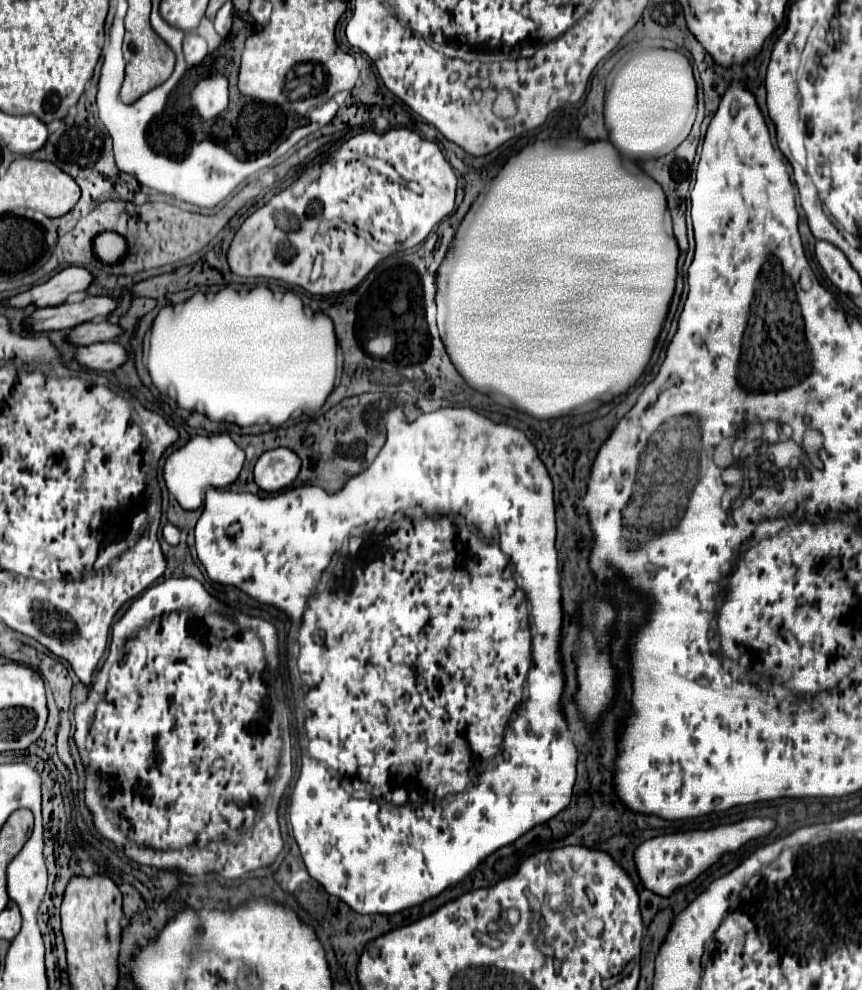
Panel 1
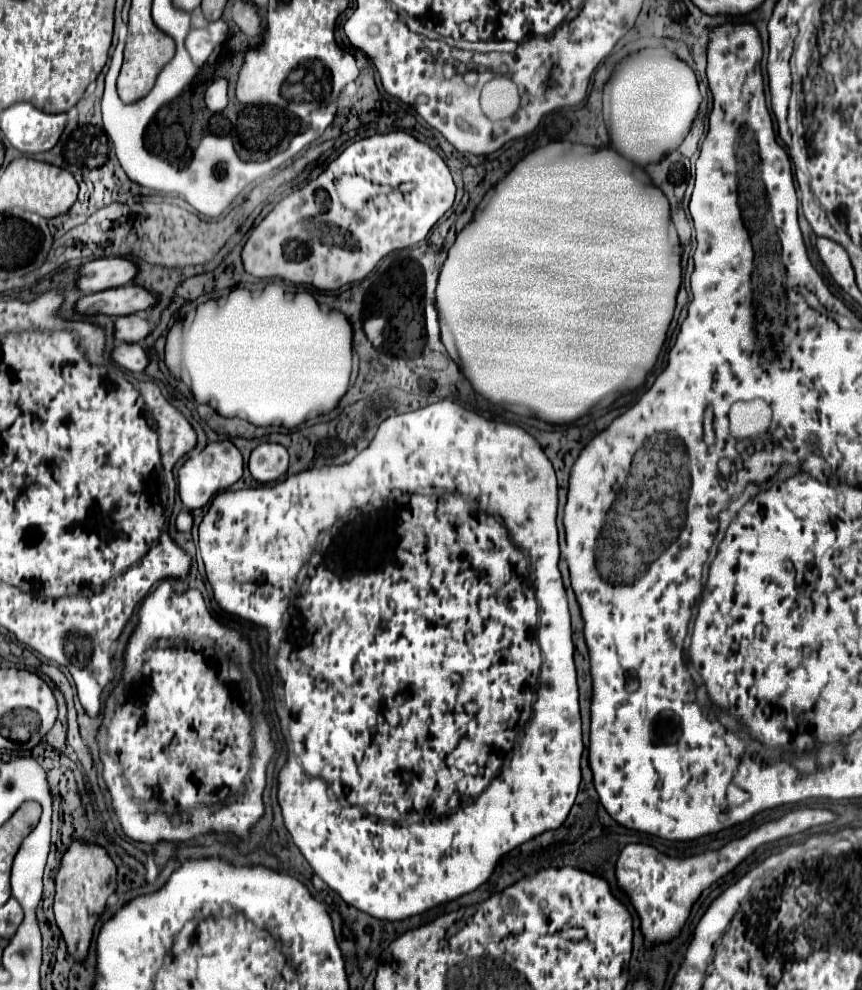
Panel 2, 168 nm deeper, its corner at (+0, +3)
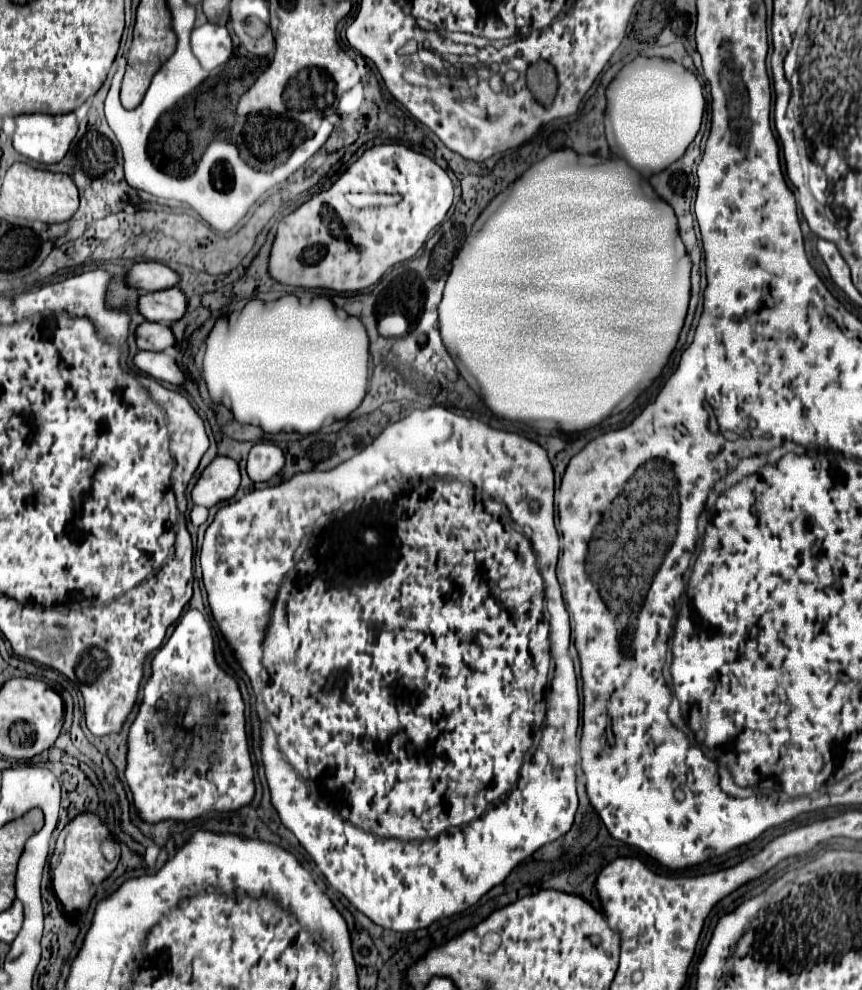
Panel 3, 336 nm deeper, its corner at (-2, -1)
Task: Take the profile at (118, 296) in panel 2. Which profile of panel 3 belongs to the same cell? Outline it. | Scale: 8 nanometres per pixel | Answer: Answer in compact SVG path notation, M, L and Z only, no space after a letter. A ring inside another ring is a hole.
M178 287L146 293L140 295L138 299L138 311L146 321L172 323L184 315L184 309L186 309L186 297Z

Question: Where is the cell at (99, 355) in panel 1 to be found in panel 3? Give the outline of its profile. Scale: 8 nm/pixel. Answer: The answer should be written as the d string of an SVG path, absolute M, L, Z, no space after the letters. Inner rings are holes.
M138 351L136 357L134 357L134 365L154 379L168 381L172 385L182 385L184 383L184 375L178 369L172 353L168 353L168 351L160 351L160 353Z

